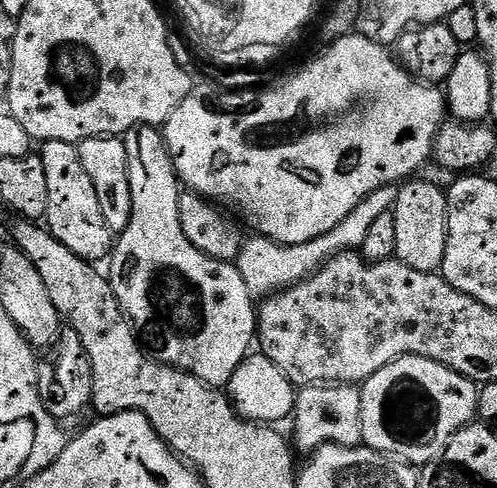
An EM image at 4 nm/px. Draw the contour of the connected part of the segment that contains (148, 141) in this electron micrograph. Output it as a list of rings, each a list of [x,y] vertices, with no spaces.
[[[138,125],[122,138],[126,145],[132,212],[128,228],[119,232],[115,240],[110,256],[112,268],[106,271],[108,282],[114,289],[114,297],[118,297],[118,305],[128,316],[143,350],[157,363],[177,367],[179,371],[198,377],[209,387],[227,388],[238,365],[242,365],[242,361],[253,350],[258,335],[257,304],[250,289],[246,289],[246,281],[242,281],[242,273],[238,273],[235,262],[218,261],[202,253],[202,249],[194,249],[182,218],[182,184],[176,176],[163,130],[160,127]]]

